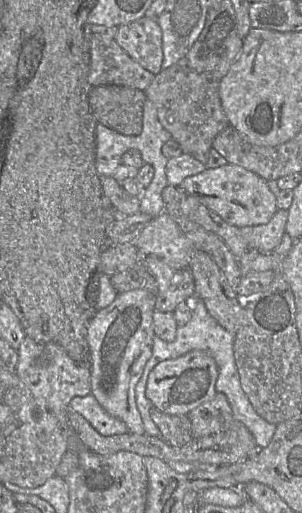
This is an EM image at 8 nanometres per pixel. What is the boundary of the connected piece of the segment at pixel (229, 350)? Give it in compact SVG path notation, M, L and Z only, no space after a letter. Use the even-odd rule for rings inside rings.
M193 298L191 301L191 319L187 324L178 327L174 341L166 342L156 335L154 336L153 354L147 361L143 375L136 385L136 402L144 423L145 434L162 438L159 428L151 418L151 409L153 408L153 404L146 395L147 382L150 372L157 364L164 360L175 359L187 354L190 351L200 350L209 353L217 363L219 375L216 382L216 391L226 395L232 409L234 420L243 424L252 433L259 448L267 447L274 436L277 425L267 422L258 415L249 398L242 389L234 355L234 340L236 334L233 334L223 328L209 314L202 300Z

